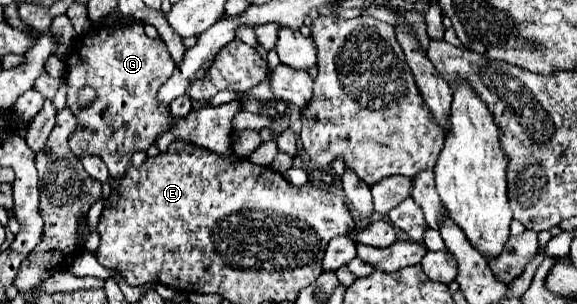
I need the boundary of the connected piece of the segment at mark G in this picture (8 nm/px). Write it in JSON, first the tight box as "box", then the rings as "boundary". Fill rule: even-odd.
{"box":[65,25,175,179],"boundary":[[[125,25],[119,29],[93,29],[93,33],[81,35],[77,43],[73,45],[73,51],[69,51],[67,57],[67,69],[65,69],[65,79],[67,79],[67,107],[71,113],[77,117],[77,129],[69,137],[69,147],[77,157],[83,155],[97,155],[105,161],[109,175],[113,179],[121,179],[123,171],[127,171],[131,163],[131,155],[139,149],[147,151],[155,139],[173,127],[173,115],[169,111],[167,103],[161,103],[157,99],[159,87],[171,77],[175,69],[173,59],[169,57],[167,45],[161,39],[149,39],[143,31],[143,25]],[[85,85],[91,85],[97,91],[97,99],[93,101],[91,107],[81,109],[77,105],[77,93]]]}

